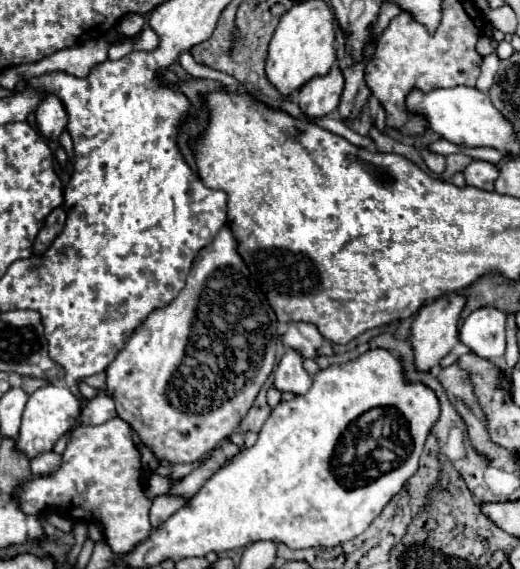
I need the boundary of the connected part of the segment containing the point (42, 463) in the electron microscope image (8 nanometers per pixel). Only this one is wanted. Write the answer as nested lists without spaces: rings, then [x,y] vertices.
[[[40,453],[36,455],[34,459],[30,459],[30,467],[32,467],[32,473],[34,475],[46,475],[46,473],[52,473],[54,469],[58,469],[60,465],[60,455],[58,453]]]

